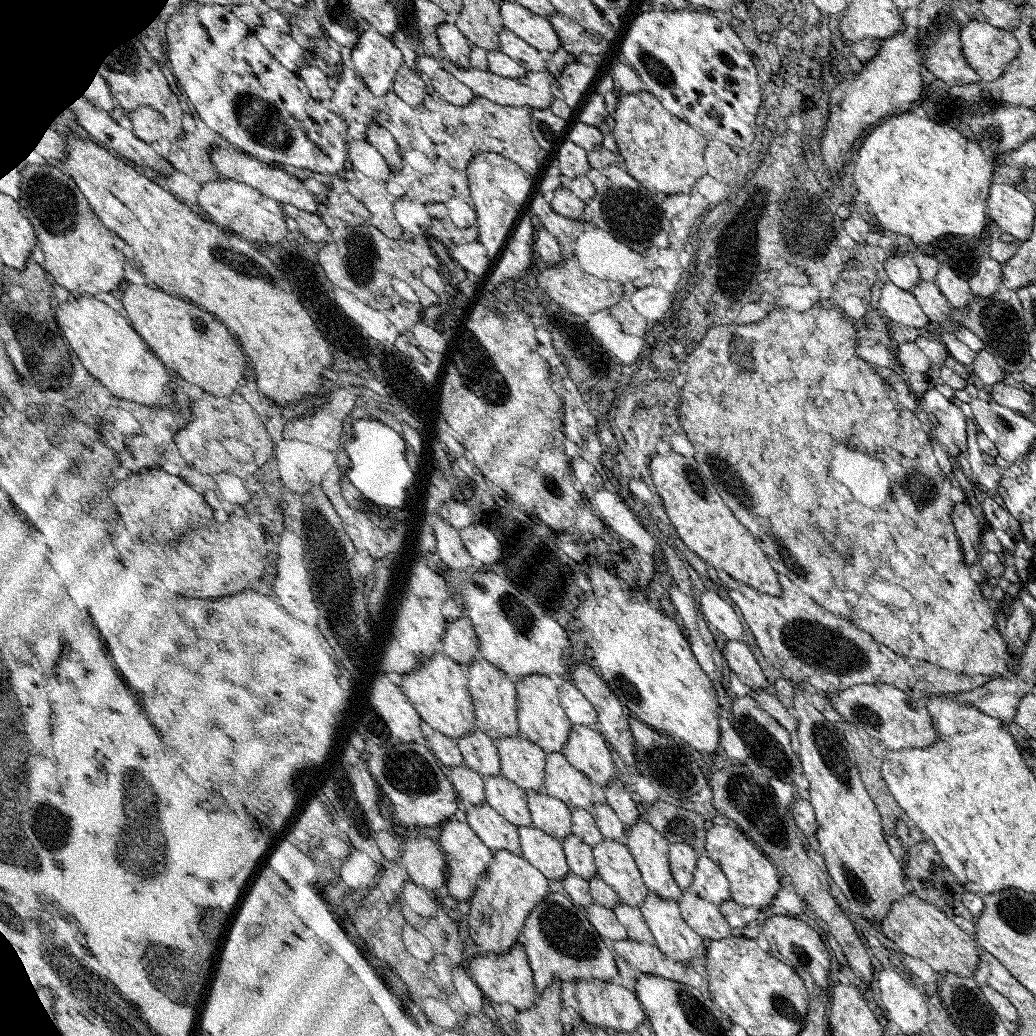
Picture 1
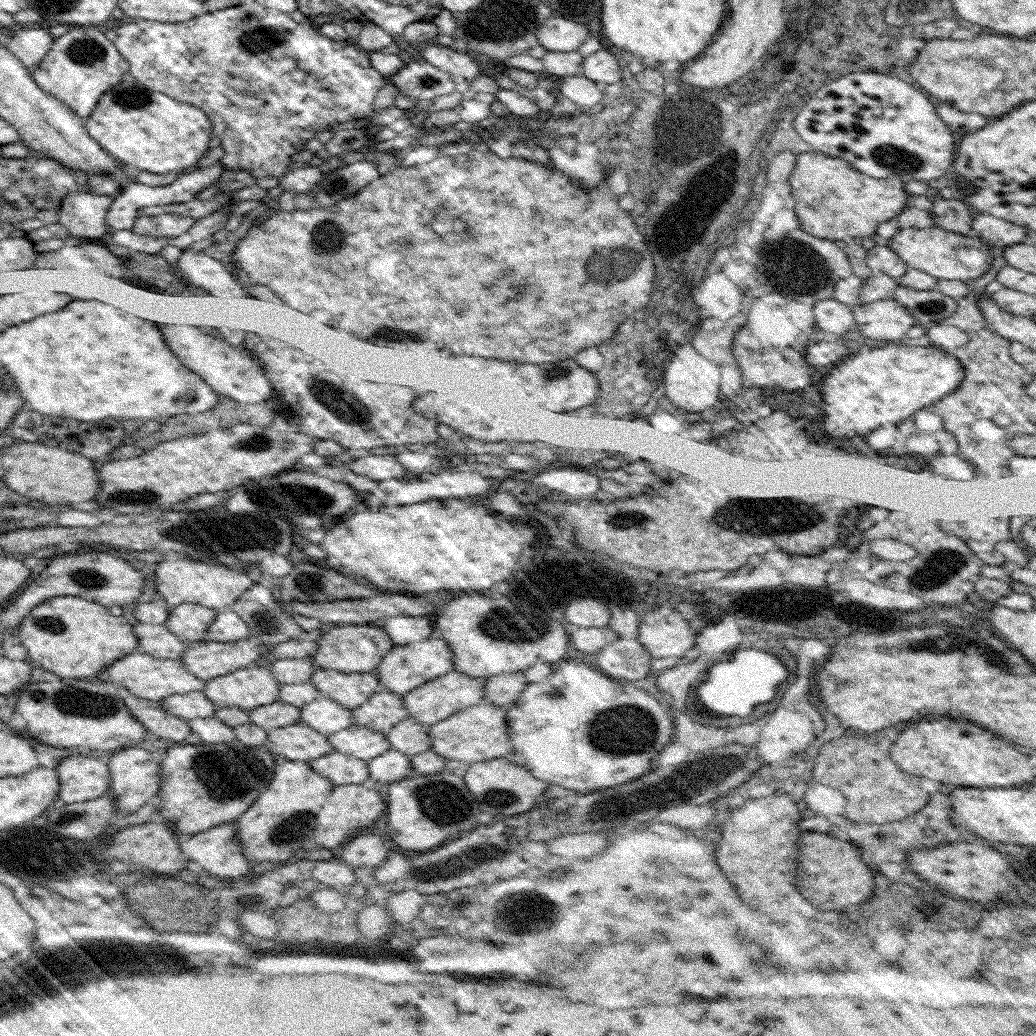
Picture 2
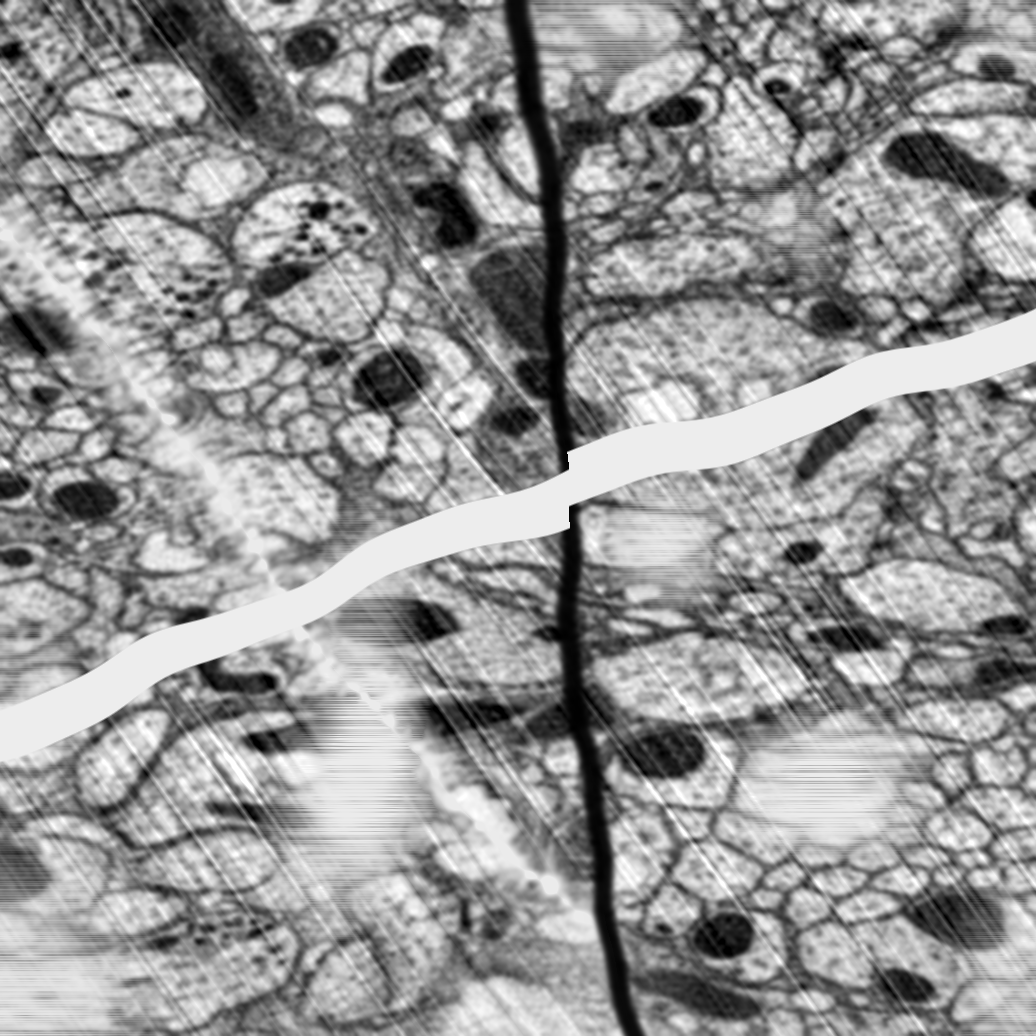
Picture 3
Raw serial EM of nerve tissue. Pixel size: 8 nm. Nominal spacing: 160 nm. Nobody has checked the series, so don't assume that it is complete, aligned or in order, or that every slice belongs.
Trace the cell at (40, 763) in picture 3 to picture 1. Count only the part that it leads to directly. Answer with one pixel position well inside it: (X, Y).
(283, 187)

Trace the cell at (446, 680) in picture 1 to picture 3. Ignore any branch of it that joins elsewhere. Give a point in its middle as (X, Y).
(717, 873)

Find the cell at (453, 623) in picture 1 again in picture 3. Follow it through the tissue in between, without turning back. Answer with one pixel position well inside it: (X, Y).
(687, 825)

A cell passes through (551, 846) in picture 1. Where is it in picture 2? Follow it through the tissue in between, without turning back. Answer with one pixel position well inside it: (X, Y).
(298, 742)

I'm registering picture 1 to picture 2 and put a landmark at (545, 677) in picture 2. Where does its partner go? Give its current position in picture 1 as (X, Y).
(448, 622)

